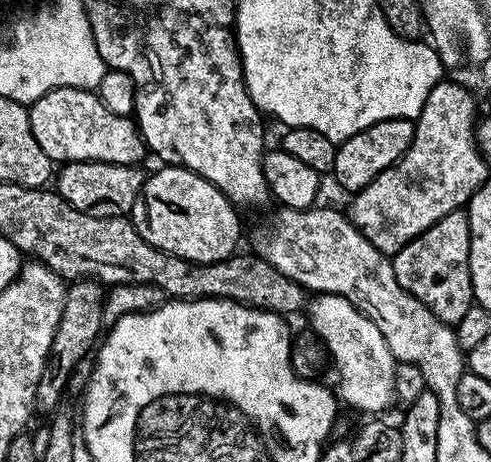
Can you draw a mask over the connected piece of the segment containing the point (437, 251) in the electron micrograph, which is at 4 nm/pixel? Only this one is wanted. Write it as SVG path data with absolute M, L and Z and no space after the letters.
M454 212L428 226L391 258L395 280L437 319L452 327L463 320L467 308L475 305L469 271L469 236L468 213Z

